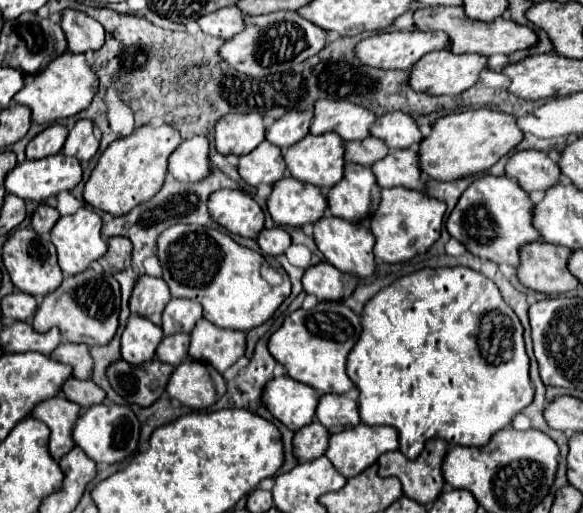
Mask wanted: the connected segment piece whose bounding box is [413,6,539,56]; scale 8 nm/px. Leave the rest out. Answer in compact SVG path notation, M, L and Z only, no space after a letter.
M439 6L439 8L419 8L413 14L415 18L415 26L419 30L443 30L451 36L451 50L455 54L467 54L467 52L475 52L475 54L483 54L483 56L493 56L493 54L513 54L517 50L525 50L537 44L537 34L527 28L521 26L513 20L493 20L491 24L481 22L481 20L471 20L467 18L465 10L459 6Z

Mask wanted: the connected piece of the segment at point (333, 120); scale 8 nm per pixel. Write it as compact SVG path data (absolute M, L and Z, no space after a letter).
M317 100L309 132L335 132L343 140L363 140L369 134L367 128L371 126L371 120L375 120L375 114L357 104L343 100Z

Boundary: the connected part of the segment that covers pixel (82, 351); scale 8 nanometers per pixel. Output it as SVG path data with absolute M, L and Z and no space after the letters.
M59 344L49 358L69 364L73 368L73 376L77 376L79 380L87 380L91 376L91 354L89 348L85 344Z

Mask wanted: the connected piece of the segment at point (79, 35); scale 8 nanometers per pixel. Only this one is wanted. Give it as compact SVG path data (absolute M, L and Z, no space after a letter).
M63 10L61 28L67 38L67 46L75 54L83 54L87 50L99 50L105 42L103 26L79 10Z

